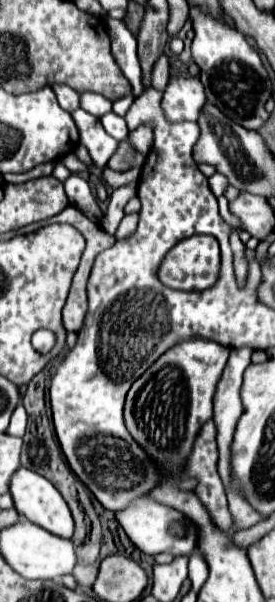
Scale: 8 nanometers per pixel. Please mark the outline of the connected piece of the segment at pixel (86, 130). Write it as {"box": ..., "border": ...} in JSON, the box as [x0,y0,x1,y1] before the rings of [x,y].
{"box":[72,109,118,167],"border":[[[82,109],[74,111],[72,117],[74,117],[74,121],[78,125],[78,131],[80,131],[80,143],[88,147],[92,161],[98,167],[104,167],[106,161],[110,159],[110,153],[116,151],[118,141],[104,131],[98,117],[94,117],[94,115],[90,115]]]}

